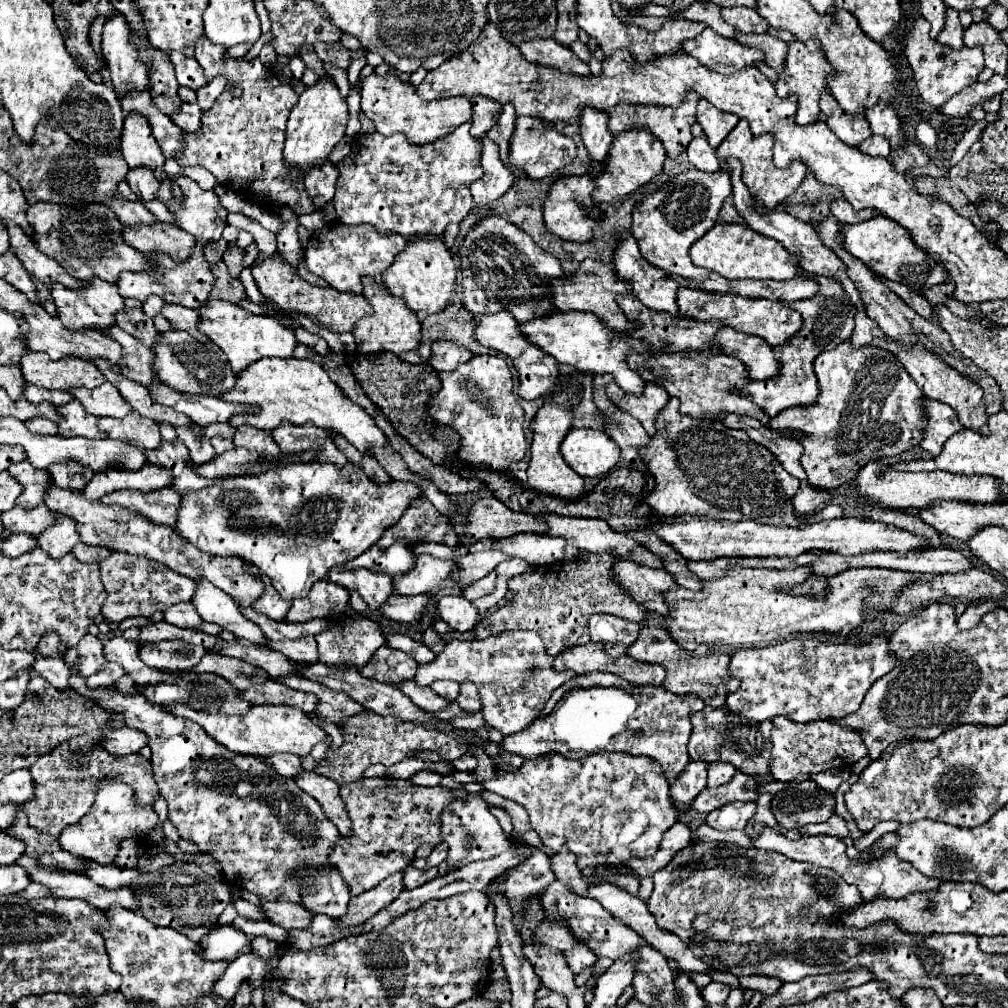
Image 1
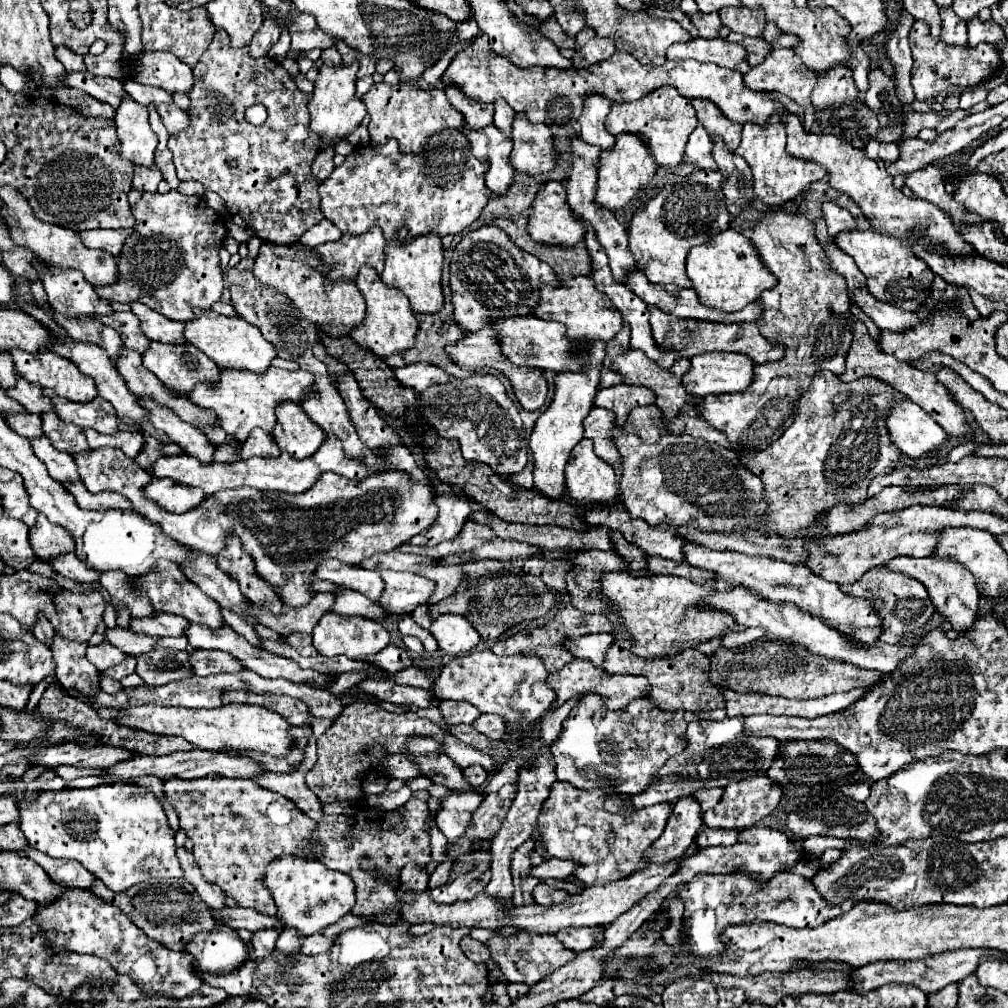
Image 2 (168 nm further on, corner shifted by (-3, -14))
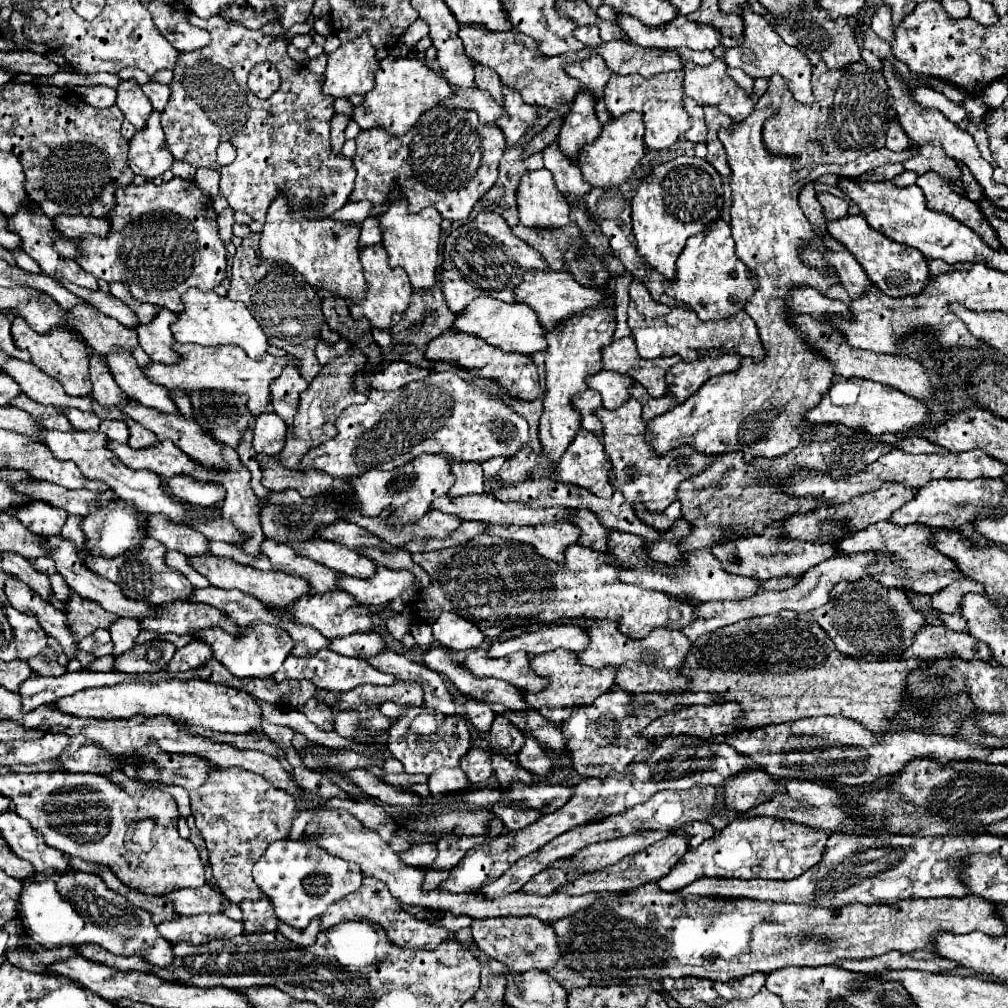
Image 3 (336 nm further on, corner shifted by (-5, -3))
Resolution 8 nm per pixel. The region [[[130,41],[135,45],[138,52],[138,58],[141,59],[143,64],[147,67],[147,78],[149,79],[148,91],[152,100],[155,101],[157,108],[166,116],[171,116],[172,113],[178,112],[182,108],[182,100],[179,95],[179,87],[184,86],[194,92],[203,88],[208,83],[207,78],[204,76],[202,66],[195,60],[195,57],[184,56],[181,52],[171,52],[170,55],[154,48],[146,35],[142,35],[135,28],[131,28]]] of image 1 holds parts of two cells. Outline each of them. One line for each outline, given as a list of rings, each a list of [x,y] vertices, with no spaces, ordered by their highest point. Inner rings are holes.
[[[131,28],[129,32],[130,41],[137,49],[138,58],[147,67],[150,96],[163,114],[171,116],[172,113],[178,112],[183,104],[179,95],[180,84],[177,83],[171,59],[159,48],[154,48],[146,35],[142,35],[135,28]]]
[[[175,51],[171,52],[169,59],[173,63],[176,80],[180,86],[196,92],[208,83],[204,70],[195,57],[184,56],[181,52]]]

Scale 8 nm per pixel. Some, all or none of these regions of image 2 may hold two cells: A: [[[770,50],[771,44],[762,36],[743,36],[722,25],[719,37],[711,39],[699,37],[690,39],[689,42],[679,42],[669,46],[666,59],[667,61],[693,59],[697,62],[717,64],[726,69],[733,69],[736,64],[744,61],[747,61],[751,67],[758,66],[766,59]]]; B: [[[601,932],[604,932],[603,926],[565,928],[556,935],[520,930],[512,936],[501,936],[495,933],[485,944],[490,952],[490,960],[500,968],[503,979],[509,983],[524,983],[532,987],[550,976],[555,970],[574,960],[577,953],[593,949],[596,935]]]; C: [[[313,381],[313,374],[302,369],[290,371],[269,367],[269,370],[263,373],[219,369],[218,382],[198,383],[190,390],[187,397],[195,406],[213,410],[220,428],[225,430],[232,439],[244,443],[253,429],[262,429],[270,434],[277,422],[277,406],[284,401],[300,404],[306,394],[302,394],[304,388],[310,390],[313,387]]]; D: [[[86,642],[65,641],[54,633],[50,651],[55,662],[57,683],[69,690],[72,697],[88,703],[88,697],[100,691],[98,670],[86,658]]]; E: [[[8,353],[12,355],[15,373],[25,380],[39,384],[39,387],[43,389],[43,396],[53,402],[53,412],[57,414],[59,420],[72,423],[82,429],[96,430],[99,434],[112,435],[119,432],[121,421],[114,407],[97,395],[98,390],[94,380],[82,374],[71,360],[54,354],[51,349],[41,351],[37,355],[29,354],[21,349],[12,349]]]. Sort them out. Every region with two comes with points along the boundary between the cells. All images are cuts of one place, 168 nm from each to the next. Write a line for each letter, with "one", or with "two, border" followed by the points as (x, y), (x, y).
A: two, border (718, 37), (737, 42), (746, 52), (745, 60)
B: two, border (556, 935), (566, 947), (576, 953)
C: one
D: one
E: two, border (43, 389), (51, 389), (59, 396), (78, 402), (87, 402), (97, 395)

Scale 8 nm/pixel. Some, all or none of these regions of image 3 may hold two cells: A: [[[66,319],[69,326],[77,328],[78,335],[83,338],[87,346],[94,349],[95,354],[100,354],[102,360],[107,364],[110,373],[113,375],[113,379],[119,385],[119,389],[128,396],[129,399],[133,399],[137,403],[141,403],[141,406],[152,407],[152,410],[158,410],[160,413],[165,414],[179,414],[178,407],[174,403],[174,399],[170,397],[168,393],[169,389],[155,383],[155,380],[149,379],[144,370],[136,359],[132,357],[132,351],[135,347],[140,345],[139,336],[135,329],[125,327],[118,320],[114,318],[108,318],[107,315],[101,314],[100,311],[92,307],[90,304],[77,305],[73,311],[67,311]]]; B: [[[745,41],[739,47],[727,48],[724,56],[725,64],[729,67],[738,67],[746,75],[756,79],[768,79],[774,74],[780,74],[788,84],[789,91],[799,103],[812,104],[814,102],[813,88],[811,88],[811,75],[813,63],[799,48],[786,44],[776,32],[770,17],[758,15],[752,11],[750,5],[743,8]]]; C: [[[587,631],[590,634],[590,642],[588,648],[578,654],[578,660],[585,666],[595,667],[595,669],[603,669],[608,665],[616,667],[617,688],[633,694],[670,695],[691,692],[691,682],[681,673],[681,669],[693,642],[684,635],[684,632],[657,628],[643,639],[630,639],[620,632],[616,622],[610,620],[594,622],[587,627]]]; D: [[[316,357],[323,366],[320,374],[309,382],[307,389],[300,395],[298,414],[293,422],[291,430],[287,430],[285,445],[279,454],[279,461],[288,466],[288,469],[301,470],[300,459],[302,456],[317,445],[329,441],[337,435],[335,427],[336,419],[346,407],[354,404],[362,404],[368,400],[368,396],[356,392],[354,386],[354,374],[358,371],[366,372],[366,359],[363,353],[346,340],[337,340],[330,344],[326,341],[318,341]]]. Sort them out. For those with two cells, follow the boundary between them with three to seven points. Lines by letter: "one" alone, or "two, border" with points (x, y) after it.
A: two, border (130, 354), (126, 350), (116, 349), (102, 359)
B: one
C: one
D: two, border (351, 346), (345, 353), (323, 366)

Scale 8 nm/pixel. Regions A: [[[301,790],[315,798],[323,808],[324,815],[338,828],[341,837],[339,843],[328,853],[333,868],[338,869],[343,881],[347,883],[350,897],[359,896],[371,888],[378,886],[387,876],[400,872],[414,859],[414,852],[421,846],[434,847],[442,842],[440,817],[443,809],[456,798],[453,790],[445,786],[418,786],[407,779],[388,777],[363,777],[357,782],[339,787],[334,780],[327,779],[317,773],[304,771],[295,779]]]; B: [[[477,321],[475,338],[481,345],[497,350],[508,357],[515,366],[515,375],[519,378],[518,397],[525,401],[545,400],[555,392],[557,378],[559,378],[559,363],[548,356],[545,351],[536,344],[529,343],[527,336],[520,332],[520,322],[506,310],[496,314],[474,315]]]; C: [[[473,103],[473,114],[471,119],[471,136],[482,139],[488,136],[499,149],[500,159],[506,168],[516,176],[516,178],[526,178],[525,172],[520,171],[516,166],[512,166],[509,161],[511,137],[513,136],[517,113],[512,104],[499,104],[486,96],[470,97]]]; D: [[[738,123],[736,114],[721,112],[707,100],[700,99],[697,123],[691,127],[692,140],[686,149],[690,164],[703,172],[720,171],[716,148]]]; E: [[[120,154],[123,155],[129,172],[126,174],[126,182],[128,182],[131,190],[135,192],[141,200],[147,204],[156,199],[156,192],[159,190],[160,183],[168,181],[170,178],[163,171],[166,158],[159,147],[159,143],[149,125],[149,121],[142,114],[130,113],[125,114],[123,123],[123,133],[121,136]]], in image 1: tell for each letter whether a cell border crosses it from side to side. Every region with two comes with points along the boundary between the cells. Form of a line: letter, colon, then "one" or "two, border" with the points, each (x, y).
A: two, border (340, 787), (339, 794), (351, 822), (351, 835), (341, 837)
B: one
C: two, border (502, 105), (498, 119), (486, 132), (487, 134)
D: two, border (697, 123), (702, 127), (708, 143), (715, 149)
E: two, border (129, 170), (134, 167), (146, 167), (154, 173), (154, 176), (160, 182)

